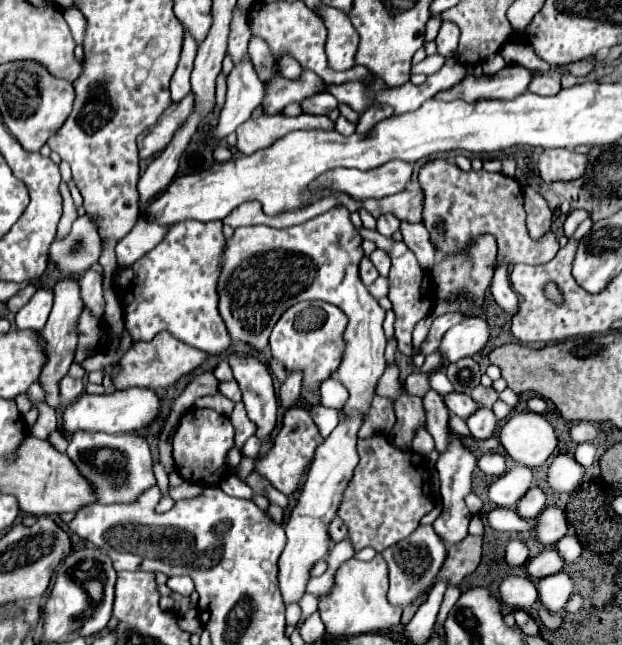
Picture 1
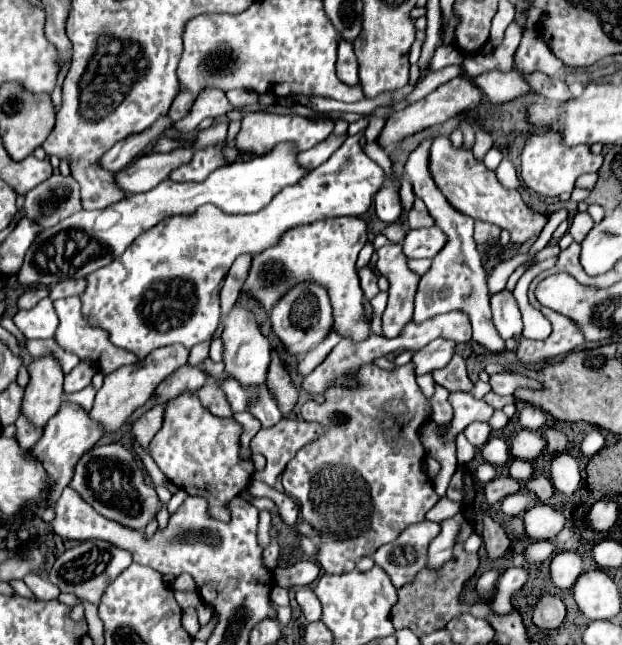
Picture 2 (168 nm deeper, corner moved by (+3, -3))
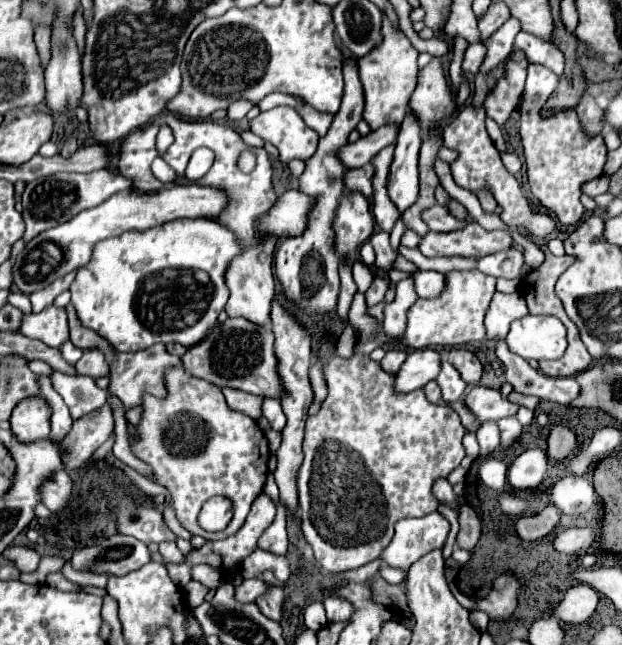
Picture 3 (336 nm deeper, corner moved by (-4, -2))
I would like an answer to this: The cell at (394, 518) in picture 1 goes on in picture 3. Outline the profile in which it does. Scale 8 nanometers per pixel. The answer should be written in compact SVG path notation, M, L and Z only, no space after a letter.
M328 344L322 348L320 358L326 360L328 396L318 414L306 420L304 462L298 472L298 506L302 532L314 550L316 564L322 574L338 576L376 560L390 544L398 520L436 512L440 502L432 494L432 484L436 478L448 476L466 456L462 448L466 428L456 410L428 402L422 388L406 394L396 392L394 374L386 374L378 362L364 354L340 358L334 354L334 344Z

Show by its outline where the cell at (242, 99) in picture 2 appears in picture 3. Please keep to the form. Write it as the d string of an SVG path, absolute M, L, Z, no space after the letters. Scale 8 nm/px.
M238 100L238 102L234 102L232 106L228 106L228 118L230 118L230 120L242 120L252 106L254 106L252 102Z

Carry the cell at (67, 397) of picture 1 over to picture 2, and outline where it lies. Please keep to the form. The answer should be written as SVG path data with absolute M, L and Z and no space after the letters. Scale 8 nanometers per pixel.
M81 361L77 367L73 367L71 373L65 375L65 383L63 383L63 389L67 393L75 393L75 391L81 391L83 387L91 385L91 377L97 373L97 367L91 365L91 363L85 363Z

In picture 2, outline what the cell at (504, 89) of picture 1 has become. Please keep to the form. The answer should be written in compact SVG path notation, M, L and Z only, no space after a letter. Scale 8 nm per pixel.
M455 77L455 79L451 79L451 81L443 83L443 85L439 85L439 87L437 87L433 93L429 93L425 99L421 99L421 101L417 101L417 103L411 103L411 105L407 105L405 109L401 109L401 111L393 113L391 117L387 117L385 127L383 127L381 135L377 137L377 143L379 143L381 147L397 145L397 143L401 143L403 139L411 137L411 135L415 135L415 133L419 133L419 131L423 131L423 129L427 129L427 127L431 127L431 125L445 123L447 119L459 115L459 113L465 111L467 107L477 105L477 103L481 101L481 95L483 95L483 93L481 93L471 81L461 79L461 77Z

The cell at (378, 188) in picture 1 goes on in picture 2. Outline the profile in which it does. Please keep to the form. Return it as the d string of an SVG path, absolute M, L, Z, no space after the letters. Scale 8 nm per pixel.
M363 133L347 137L345 143L317 169L307 173L299 183L285 187L273 201L263 207L263 211L251 215L227 215L213 205L203 205L189 215L173 215L151 227L135 239L117 259L109 265L93 271L85 277L87 287L79 295L83 305L85 319L99 329L109 333L109 341L119 347L127 349L139 359L149 355L157 347L181 343L183 347L191 349L201 341L209 341L215 329L219 327L219 291L231 263L243 255L257 255L273 245L279 243L281 235L299 225L311 225L321 219L341 217L341 215L363 215L379 187L385 183L385 173L379 165L371 160L359 147L359 139Z

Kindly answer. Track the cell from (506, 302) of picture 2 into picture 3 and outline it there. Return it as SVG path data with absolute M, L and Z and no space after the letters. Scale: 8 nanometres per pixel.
M526 314L510 324L508 348L526 360L556 360L566 350L566 328L554 316Z

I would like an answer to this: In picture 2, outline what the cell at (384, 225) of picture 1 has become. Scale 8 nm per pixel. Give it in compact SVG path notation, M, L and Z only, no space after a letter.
M391 183L379 189L373 199L377 217L385 223L393 223L401 215L401 201L399 201L399 183Z

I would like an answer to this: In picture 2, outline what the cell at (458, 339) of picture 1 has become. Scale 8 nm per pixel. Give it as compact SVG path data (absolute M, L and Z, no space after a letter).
M435 339L429 345L425 345L421 351L413 353L411 363L415 365L415 375L433 373L435 369L445 367L445 363L449 363L453 355L453 349L455 349L455 343L447 339Z

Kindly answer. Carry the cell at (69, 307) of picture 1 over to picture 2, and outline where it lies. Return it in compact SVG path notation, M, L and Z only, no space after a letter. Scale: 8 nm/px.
M39 357L29 365L29 373L31 381L25 387L21 415L35 427L45 427L61 405L63 371L53 357Z

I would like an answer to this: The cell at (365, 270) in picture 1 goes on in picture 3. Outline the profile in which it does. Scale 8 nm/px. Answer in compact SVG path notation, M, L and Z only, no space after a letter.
M374 276L370 288L366 290L366 302L368 302L368 306L378 304L384 298L386 290L388 290L388 282L382 276Z

